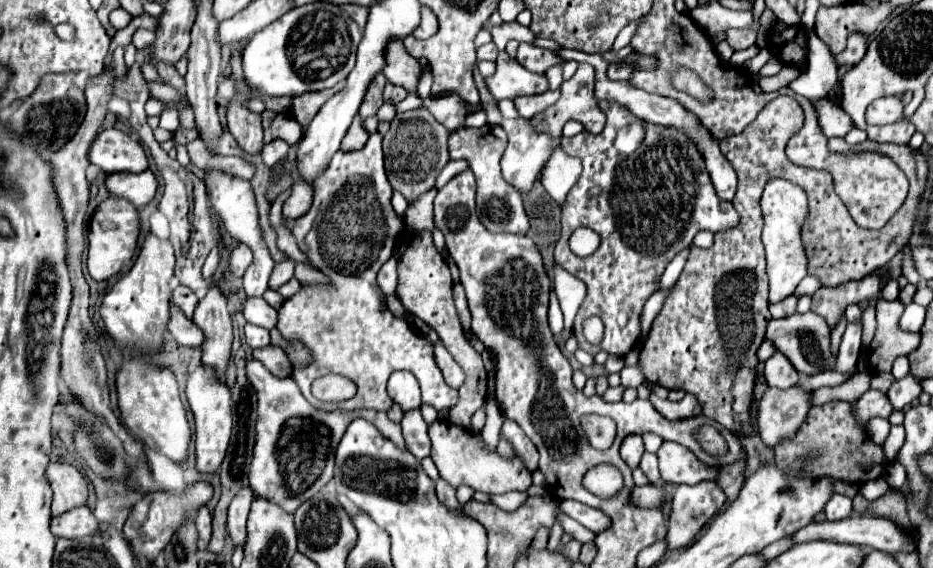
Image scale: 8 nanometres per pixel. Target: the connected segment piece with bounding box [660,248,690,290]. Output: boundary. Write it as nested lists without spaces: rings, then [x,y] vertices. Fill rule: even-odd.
[[[686,248],[684,252],[676,254],[674,262],[670,262],[670,264],[666,266],[666,270],[664,270],[662,278],[660,278],[660,290],[668,290],[668,288],[672,288],[672,286],[674,286],[674,282],[678,280],[680,272],[682,272],[682,268],[684,268],[684,264],[686,264],[686,258],[688,258],[688,252],[690,252],[690,250]]]

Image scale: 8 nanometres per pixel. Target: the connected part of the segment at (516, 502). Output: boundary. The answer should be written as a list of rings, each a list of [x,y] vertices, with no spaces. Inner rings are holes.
[[[506,492],[500,496],[490,496],[490,502],[502,510],[516,510],[528,498],[526,492]]]

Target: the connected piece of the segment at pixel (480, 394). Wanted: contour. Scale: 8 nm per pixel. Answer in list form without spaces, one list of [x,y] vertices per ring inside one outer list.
[[[424,232],[424,234],[416,236],[410,242],[410,246],[406,248],[406,252],[402,254],[402,258],[398,262],[397,273],[396,296],[400,298],[400,302],[406,308],[406,312],[414,314],[416,318],[420,318],[422,322],[426,322],[430,328],[434,328],[438,332],[444,348],[452,354],[452,358],[462,366],[462,370],[466,374],[464,384],[458,388],[460,400],[458,400],[456,408],[450,410],[448,420],[454,426],[470,432],[474,438],[480,438],[480,430],[474,430],[470,420],[472,420],[472,414],[486,404],[486,396],[488,396],[486,382],[488,382],[488,378],[486,378],[486,370],[484,370],[480,354],[470,346],[470,342],[468,342],[468,338],[466,338],[466,334],[462,330],[462,324],[458,320],[452,296],[454,284],[452,278],[450,278],[450,270],[448,270],[448,264],[444,262],[444,258],[434,248],[432,234]]]

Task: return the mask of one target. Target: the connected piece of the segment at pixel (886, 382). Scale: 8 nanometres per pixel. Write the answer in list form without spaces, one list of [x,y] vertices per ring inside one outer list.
[[[872,374],[872,380],[870,380],[870,388],[874,390],[880,390],[880,392],[886,392],[890,388],[890,384],[894,382],[892,374]]]

